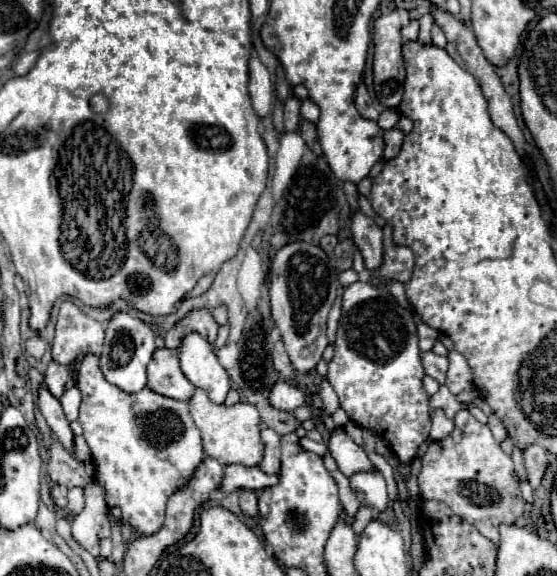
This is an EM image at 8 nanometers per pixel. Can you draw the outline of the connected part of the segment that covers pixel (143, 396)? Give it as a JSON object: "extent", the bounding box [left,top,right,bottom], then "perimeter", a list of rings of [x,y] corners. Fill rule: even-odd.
{"extent":[77,355,203,535],"perimeter":[[[85,355],[77,369],[77,387],[81,391],[81,409],[79,423],[83,427],[83,437],[91,449],[91,461],[97,465],[97,475],[93,477],[103,489],[109,507],[119,507],[123,513],[123,521],[145,535],[151,535],[161,529],[165,517],[167,499],[181,487],[185,487],[187,479],[193,475],[193,469],[203,459],[203,447],[199,429],[191,421],[189,405],[185,401],[175,401],[171,397],[163,397],[153,389],[143,387],[139,393],[123,393],[117,385],[111,385],[101,369],[99,357]]]}

